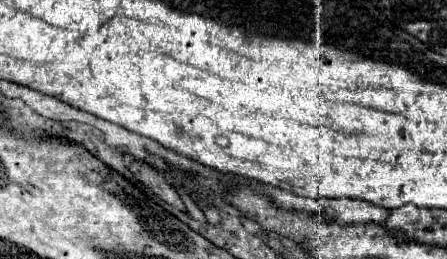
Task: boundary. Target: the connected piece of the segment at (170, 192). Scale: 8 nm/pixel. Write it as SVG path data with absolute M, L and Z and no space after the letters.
M134 160L132 166L130 166L130 172L138 178L138 182L142 182L144 186L148 186L160 200L164 200L166 204L170 204L170 206L186 212L186 208L184 208L184 204L182 204L176 188L166 180L166 176L160 170L156 170L156 168L152 168L152 166L144 164L144 162Z

